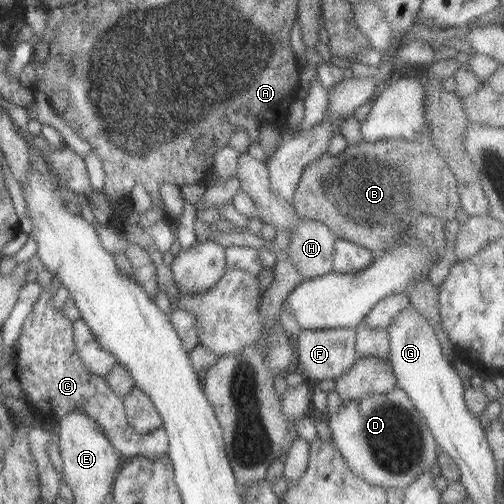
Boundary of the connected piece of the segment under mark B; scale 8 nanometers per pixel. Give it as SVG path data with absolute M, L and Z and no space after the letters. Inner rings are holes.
M427 128L417 139L390 138L375 142L361 140L346 145L337 155L323 154L305 165L290 202L299 219L319 221L336 238L375 253L391 248L399 234L405 234L409 222L419 214L429 214L446 222L453 220L460 208L455 177L433 145Z

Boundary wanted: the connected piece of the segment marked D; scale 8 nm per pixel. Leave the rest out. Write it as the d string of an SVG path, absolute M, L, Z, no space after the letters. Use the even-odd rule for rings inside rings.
M393 387L383 394L367 394L359 400L341 402L337 412L329 414L327 420L330 440L340 453L347 469L360 480L382 488L395 488L403 490L411 481L422 473L435 469L438 449L427 426L420 420L419 414L413 408L406 394Z

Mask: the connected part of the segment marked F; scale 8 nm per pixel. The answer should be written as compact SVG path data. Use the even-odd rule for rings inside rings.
M335 328L325 330L300 330L293 341L293 349L297 354L297 369L301 375L311 382L335 380L339 374L356 360L354 353L355 328Z

